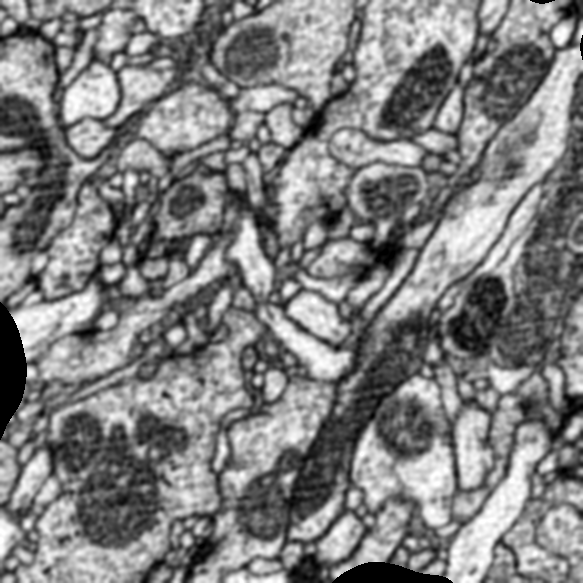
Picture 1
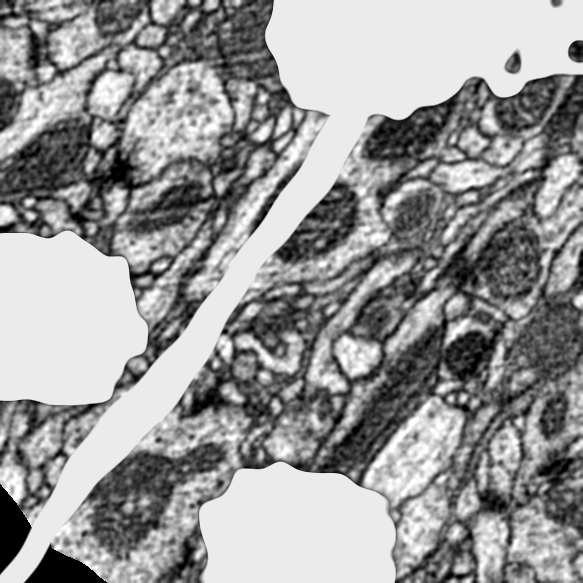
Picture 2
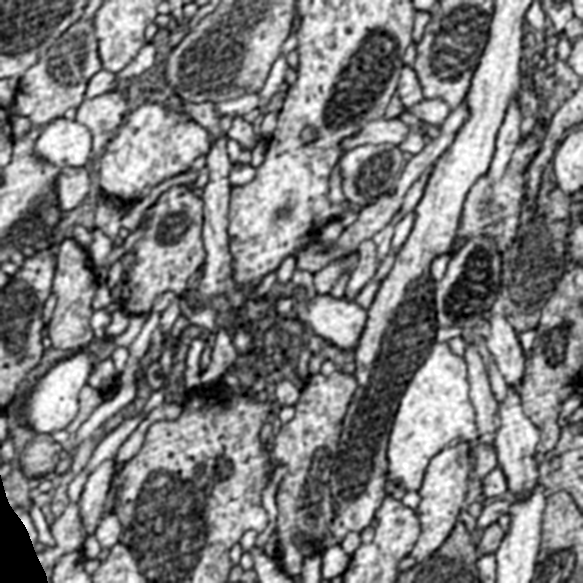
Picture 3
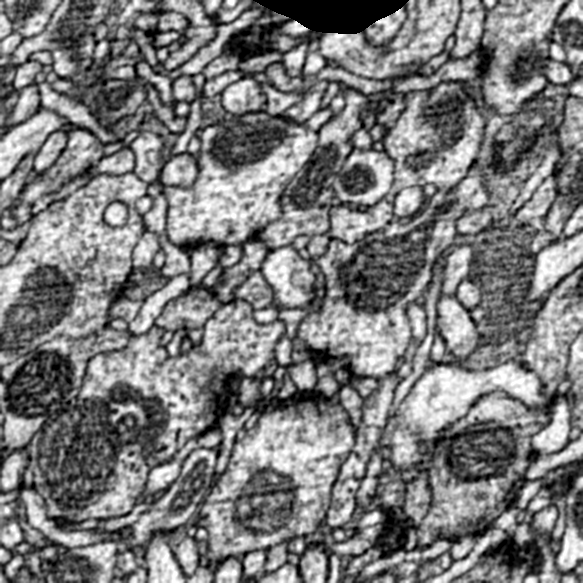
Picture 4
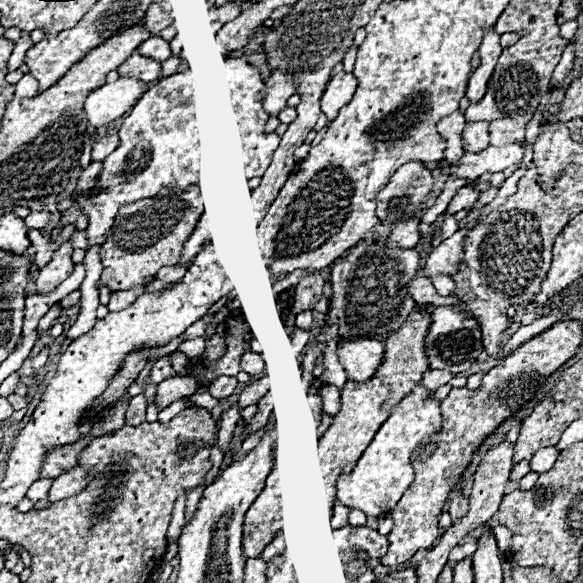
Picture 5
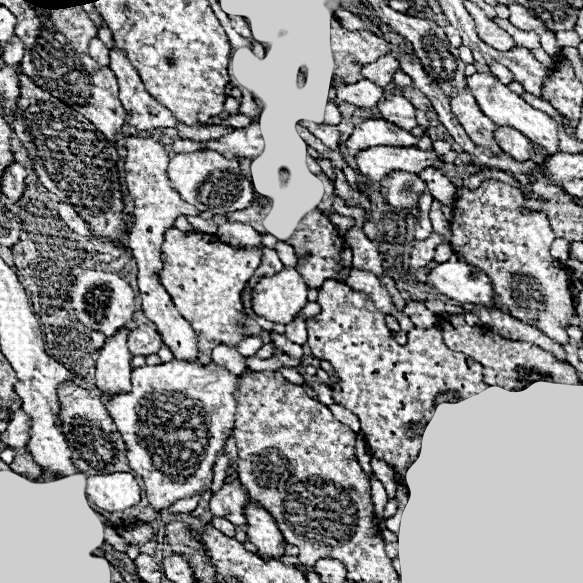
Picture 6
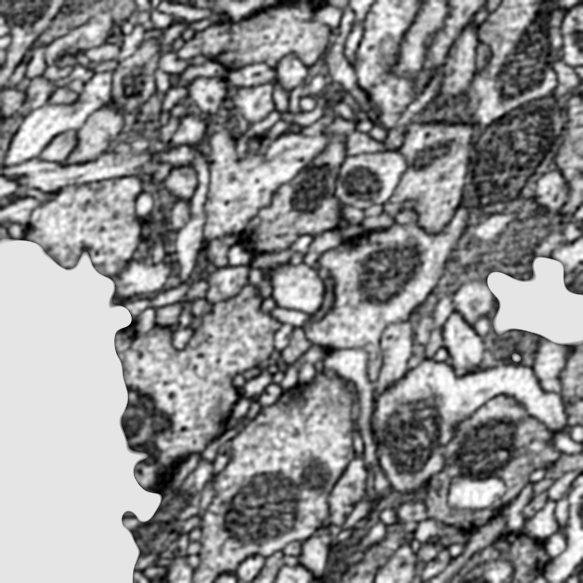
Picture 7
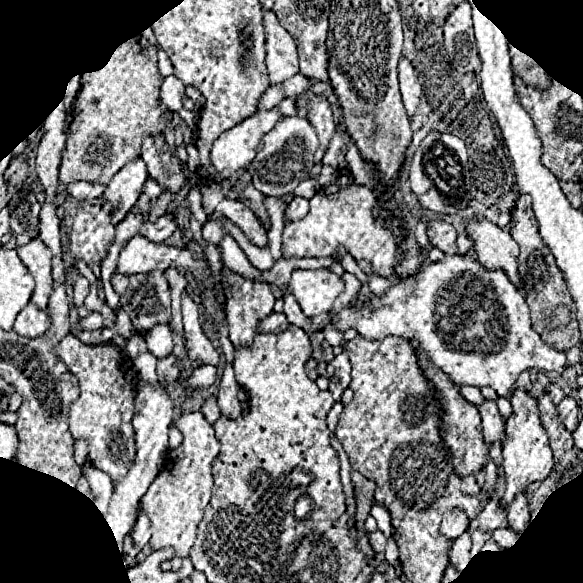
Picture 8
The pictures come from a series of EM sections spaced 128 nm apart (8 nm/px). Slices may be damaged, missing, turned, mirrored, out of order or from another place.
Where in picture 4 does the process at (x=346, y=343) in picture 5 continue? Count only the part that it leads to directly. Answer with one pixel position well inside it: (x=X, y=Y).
(x=294, y=285)

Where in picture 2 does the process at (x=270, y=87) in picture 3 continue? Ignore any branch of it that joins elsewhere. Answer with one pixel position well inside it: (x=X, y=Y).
(x=266, y=129)

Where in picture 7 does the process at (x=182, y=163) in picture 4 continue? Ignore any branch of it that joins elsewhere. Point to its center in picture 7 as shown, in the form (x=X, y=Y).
(x=182, y=183)

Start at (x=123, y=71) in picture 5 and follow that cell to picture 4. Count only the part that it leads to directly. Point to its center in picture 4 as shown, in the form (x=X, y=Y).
(x=83, y=150)

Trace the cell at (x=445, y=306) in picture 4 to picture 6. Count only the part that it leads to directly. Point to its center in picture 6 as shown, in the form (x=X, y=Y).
(x=113, y=368)

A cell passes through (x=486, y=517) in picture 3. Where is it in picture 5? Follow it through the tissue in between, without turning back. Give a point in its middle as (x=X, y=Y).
(x=465, y=549)

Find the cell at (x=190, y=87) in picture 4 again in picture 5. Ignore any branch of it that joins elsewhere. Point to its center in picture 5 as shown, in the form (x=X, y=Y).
(x=340, y=90)

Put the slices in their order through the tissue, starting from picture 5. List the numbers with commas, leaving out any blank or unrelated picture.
5, 2, 3, 1, 8, 6, 7, 4

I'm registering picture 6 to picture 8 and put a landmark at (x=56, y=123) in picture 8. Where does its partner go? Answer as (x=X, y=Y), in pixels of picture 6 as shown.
(x=350, y=8)

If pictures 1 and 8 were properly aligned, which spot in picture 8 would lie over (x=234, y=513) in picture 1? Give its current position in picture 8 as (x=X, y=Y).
(x=399, y=493)

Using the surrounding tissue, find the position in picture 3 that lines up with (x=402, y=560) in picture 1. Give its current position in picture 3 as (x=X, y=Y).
(x=460, y=528)

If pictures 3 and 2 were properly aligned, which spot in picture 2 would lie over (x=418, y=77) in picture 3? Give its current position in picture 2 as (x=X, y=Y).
(x=479, y=122)

